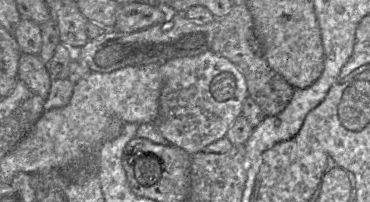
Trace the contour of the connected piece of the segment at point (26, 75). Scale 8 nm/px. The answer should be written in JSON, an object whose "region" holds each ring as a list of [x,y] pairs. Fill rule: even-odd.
{"region":[[[20,54],[18,80],[43,100],[47,98],[52,78],[48,74],[46,65],[37,54]]]}

